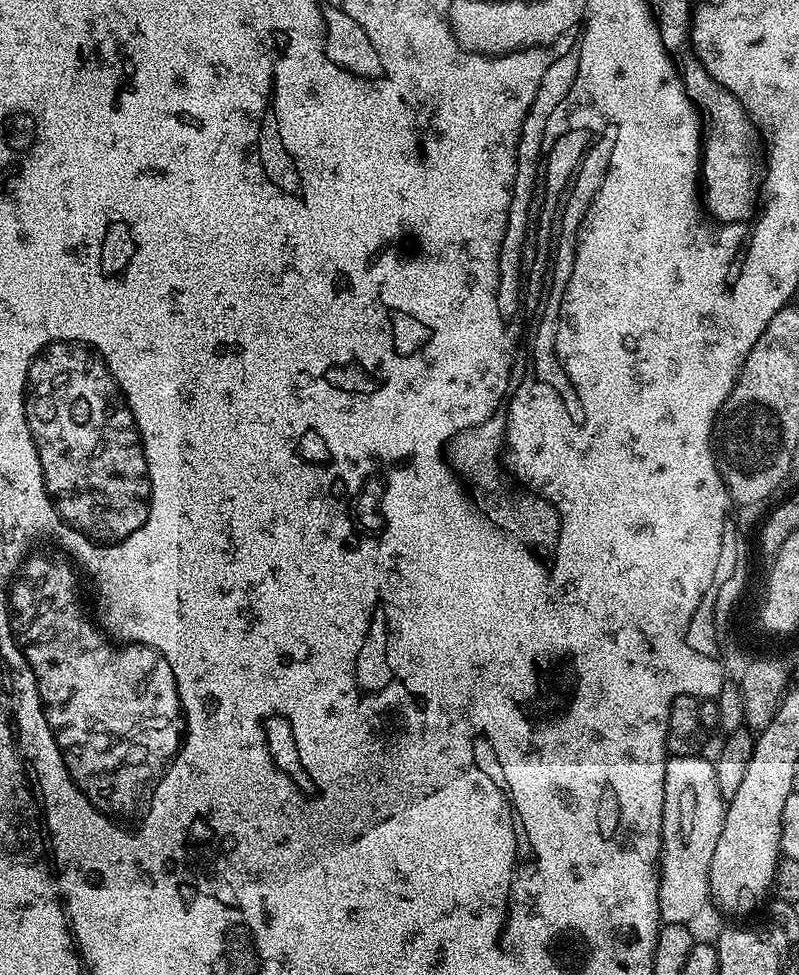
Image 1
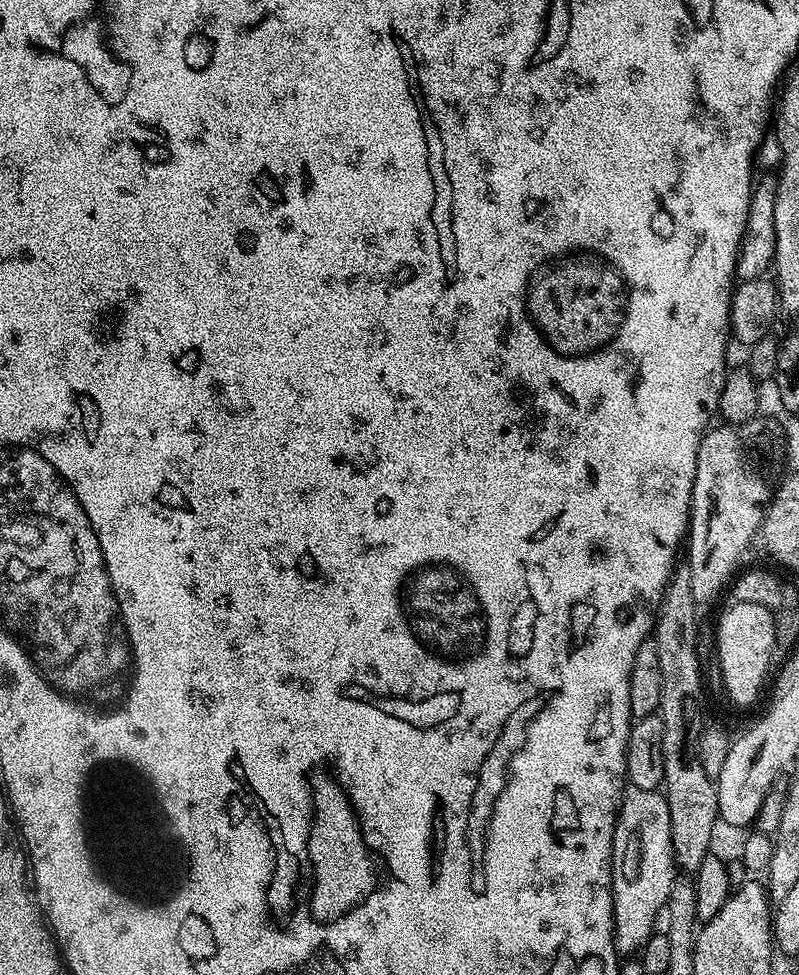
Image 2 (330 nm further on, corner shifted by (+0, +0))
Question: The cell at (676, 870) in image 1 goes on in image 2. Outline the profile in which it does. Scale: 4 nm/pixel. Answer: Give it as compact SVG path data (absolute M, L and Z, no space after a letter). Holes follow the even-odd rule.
M629 787L625 791L620 810L616 813L616 829L612 839L612 926L617 949L632 954L643 948L654 934L656 915L661 915L667 905L670 886L678 879L676 859L672 853L670 838L670 810L666 798L659 791L638 790Z

